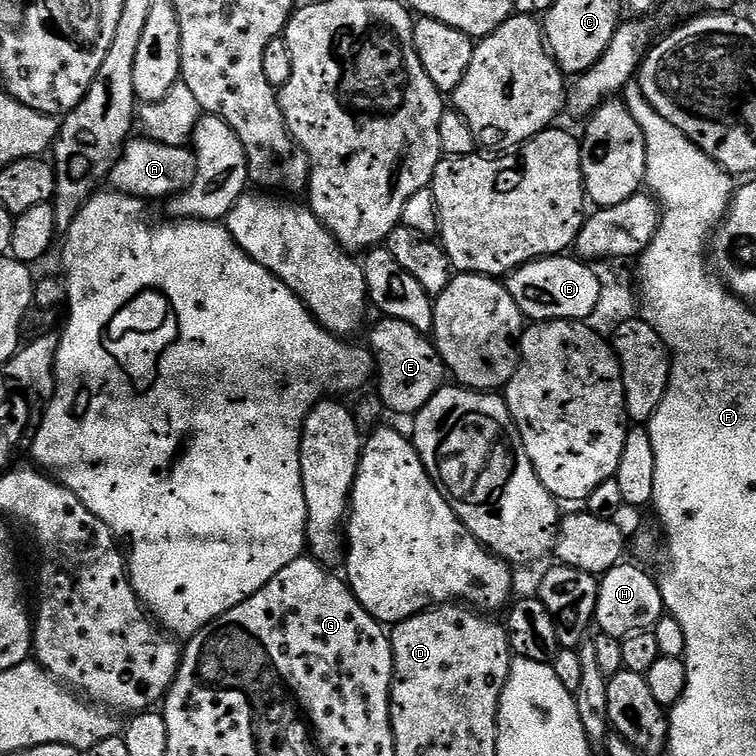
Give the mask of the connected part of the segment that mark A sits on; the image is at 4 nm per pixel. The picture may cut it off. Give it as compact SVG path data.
M147 138L136 139L129 139L125 143L122 155L112 165L111 187L117 192L127 192L130 196L147 198L149 201L163 201L185 192L196 176L196 156L193 149L188 146L157 144L155 140Z

